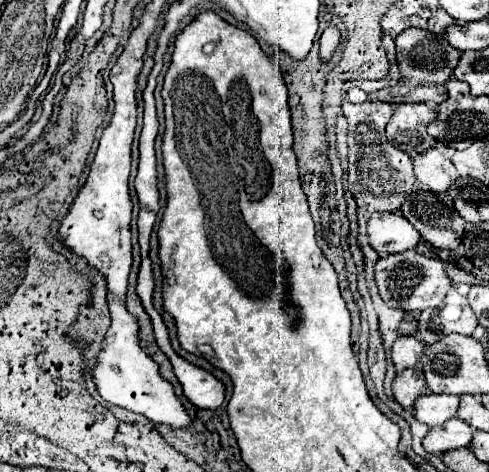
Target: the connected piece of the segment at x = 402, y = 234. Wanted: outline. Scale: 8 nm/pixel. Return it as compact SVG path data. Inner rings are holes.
M373 212L367 220L367 238L369 246L381 258L415 248L421 240L419 232L403 218L401 212Z

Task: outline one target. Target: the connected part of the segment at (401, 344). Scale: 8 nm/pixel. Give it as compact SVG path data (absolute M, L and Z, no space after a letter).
M399 336L399 340L395 340L395 344L391 346L391 360L397 370L411 368L419 364L423 350L425 348L417 336Z

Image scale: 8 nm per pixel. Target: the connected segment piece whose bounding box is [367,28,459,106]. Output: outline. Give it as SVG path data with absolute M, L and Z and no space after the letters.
M407 28L397 36L395 50L397 50L397 66L401 72L399 82L389 88L367 94L369 98L381 100L381 102L393 102L393 104L423 102L427 106L437 106L443 100L447 100L445 82L453 76L453 68L459 62L459 52L451 48L445 34L431 34L421 28Z

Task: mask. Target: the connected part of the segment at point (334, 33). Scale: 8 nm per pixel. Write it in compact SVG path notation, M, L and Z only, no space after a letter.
M327 26L327 30L325 30L325 32L323 32L323 36L321 36L321 52L319 52L319 54L321 54L321 58L323 58L323 60L331 58L339 42L341 42L339 30L337 30L335 26Z

